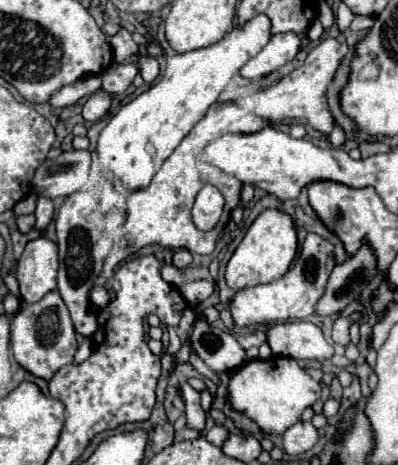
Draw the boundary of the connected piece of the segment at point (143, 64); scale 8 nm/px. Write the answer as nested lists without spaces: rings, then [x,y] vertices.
[[[134,56],[134,60],[140,62],[140,74],[146,84],[150,84],[158,76],[158,62],[152,56]]]

